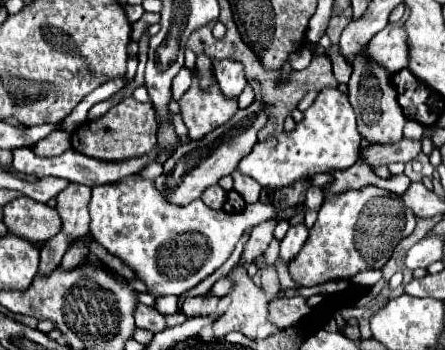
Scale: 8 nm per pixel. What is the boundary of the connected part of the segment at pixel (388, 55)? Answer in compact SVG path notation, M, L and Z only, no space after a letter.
M386 26L382 32L378 32L366 48L366 58L372 62L378 62L384 70L394 74L396 70L406 68L408 64L408 46L406 46L406 34L400 26Z

